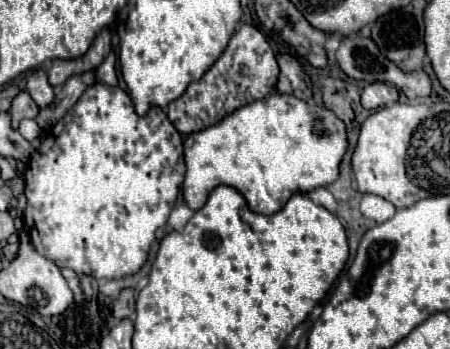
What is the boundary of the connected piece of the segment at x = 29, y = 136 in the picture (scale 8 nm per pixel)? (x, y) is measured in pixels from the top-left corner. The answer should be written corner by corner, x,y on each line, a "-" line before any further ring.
24,119
20,122
18,131
29,142
33,142
35,138
39,138
41,134
41,128
37,126
37,122
34,119

